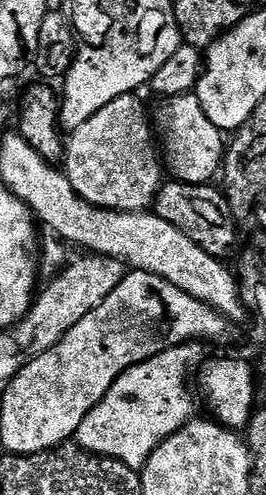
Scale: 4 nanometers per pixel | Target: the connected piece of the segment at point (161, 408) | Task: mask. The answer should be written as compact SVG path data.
M196 342L178 344L121 372L106 398L102 398L86 418L82 418L82 426L78 426L74 437L75 443L94 455L117 459L137 470L143 469L156 447L193 419L188 371L201 363L200 348Z

